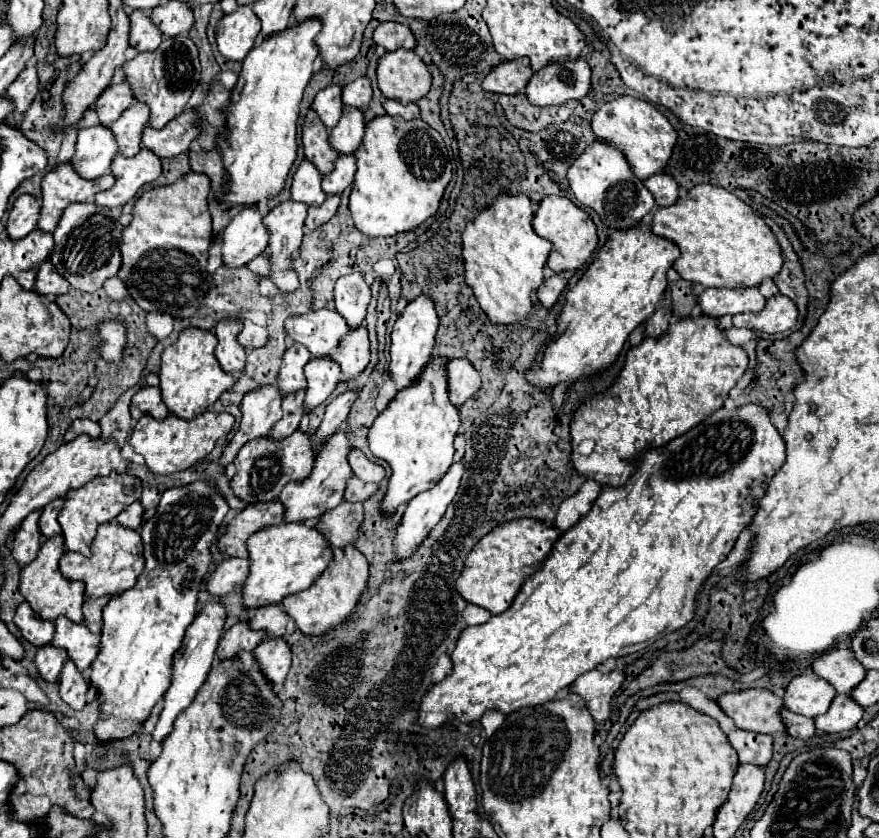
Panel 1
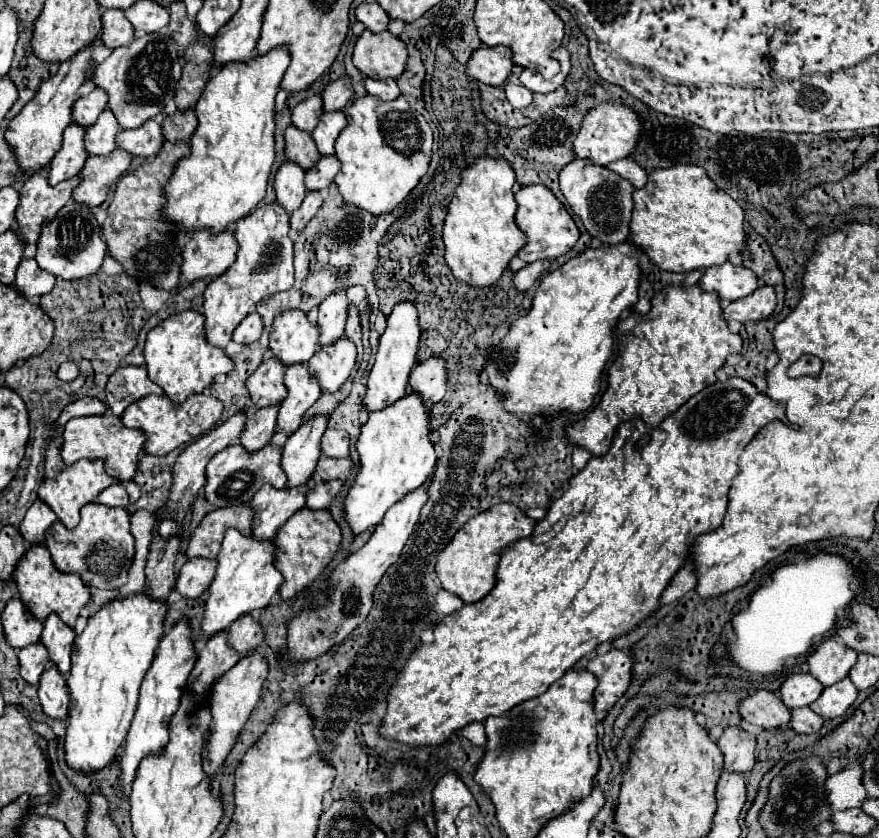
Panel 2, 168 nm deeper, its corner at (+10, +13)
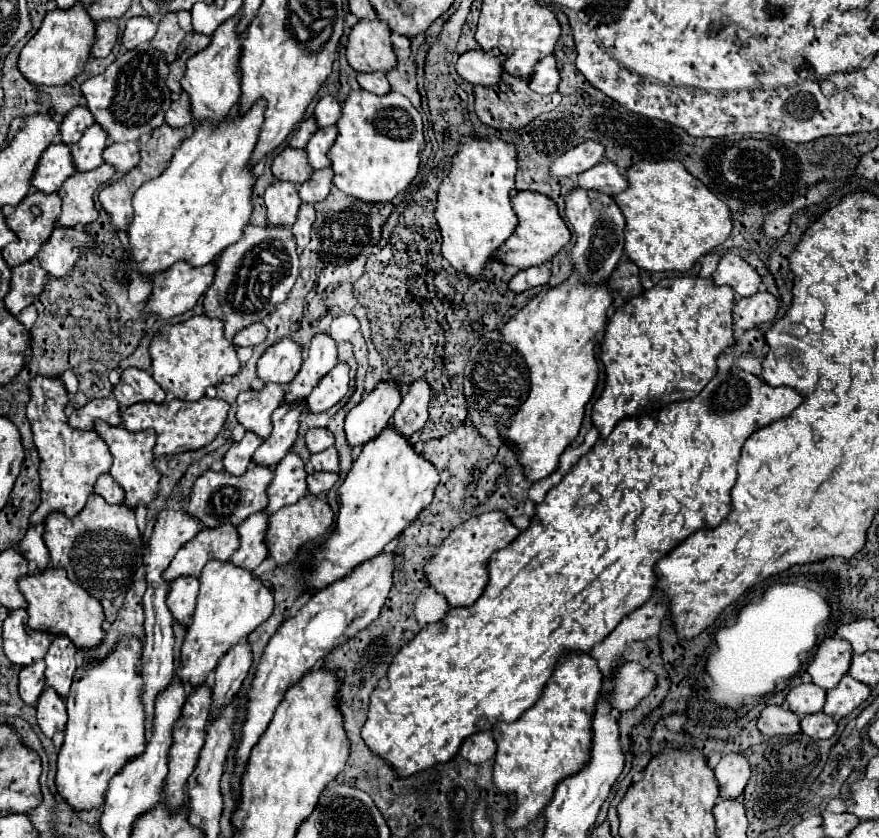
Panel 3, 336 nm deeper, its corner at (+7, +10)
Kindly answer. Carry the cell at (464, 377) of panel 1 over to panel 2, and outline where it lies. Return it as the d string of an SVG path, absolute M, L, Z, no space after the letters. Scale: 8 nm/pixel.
M430 358L426 362L416 364L410 374L410 390L416 390L422 398L426 408L438 404L448 388L448 366L442 358Z

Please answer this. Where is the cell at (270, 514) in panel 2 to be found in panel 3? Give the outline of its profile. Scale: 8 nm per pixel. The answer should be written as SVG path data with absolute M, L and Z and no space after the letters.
M259 511L255 515L251 515L247 521L243 521L241 525L237 525L237 533L239 533L239 549L237 553L231 557L231 563L243 569L253 571L255 567L261 565L261 561L267 557L267 545L265 545L265 529L267 529L267 521L269 517Z

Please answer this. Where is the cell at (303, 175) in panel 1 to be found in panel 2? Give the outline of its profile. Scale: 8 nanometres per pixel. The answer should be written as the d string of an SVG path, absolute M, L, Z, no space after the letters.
M284 162L274 176L276 202L282 204L288 212L294 212L308 192L304 186L304 174L306 172L300 170L300 166L294 162Z

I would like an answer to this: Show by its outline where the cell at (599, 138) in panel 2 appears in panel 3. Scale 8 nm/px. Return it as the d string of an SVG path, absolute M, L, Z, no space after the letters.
M585 141L585 143L577 145L575 149L563 153L555 161L551 161L549 171L555 177L573 177L573 175L579 175L579 173L591 169L593 165L597 165L603 157L605 157L605 149L599 143Z

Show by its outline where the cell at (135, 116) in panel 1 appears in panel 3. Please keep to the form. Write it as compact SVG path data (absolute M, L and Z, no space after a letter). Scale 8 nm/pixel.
M95 123L91 125L83 137L79 139L79 143L71 145L71 157L75 159L75 171L91 171L99 165L103 165L103 147L107 147L107 133Z

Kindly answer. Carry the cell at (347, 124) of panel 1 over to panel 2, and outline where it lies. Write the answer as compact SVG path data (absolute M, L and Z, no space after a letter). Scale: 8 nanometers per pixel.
M342 110L336 112L324 112L320 116L318 126L312 132L312 138L316 142L316 148L322 156L332 156L334 154L334 142L338 138L338 134L344 130L344 126L348 124L348 120L344 118Z

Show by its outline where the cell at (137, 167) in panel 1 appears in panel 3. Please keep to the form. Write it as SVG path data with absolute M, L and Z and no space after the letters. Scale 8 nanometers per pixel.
M107 163L89 173L73 173L57 191L61 197L61 215L57 225L77 227L77 223L93 223L99 215L93 203L93 193L107 185L113 177L115 169Z

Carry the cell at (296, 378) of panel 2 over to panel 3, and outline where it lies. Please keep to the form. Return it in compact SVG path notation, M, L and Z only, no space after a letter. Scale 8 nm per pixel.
M283 403L275 409L271 421L273 421L273 431L269 439L261 443L261 447L253 453L253 463L261 467L275 467L291 449L293 441L297 439L297 429L299 429L299 415L305 409L305 403Z

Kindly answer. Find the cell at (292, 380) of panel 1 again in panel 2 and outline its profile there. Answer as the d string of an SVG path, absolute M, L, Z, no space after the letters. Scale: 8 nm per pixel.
M268 358L248 378L246 386L250 390L254 406L264 408L264 406L270 406L270 404L278 404L286 398L284 370L286 370L286 366L278 358Z

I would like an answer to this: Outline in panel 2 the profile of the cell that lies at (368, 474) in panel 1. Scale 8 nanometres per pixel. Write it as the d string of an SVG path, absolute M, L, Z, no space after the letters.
M326 430L322 438L322 454L330 458L348 458L350 456L350 438L346 430Z

